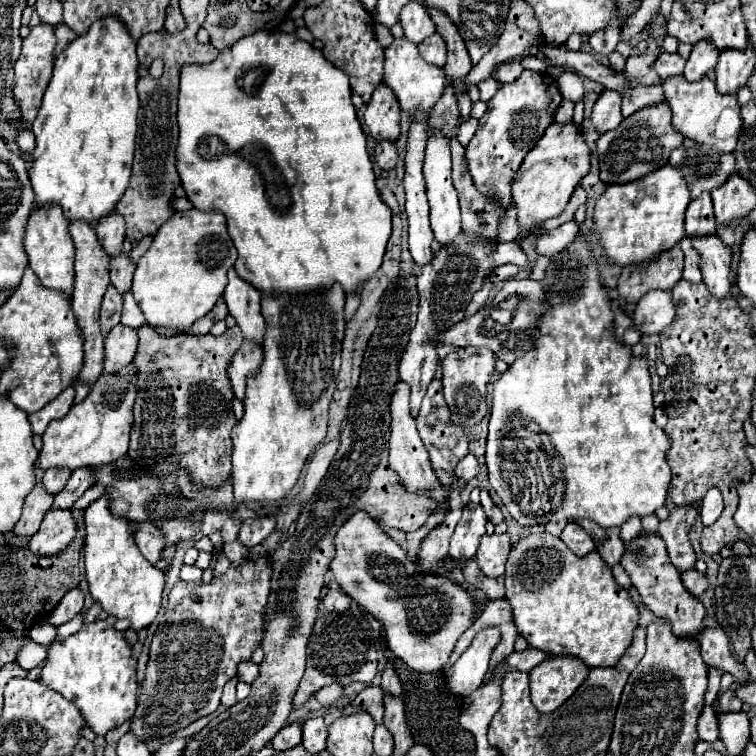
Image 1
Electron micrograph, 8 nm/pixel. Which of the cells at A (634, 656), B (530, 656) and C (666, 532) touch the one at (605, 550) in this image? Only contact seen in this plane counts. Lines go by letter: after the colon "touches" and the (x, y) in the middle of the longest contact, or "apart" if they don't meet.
A: apart
B: apart
C: apart

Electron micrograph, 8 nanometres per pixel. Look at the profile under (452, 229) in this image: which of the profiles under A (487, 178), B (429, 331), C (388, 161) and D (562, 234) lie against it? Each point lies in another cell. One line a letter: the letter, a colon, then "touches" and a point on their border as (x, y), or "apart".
A: apart
B: touches (453, 240)
C: apart
D: apart

